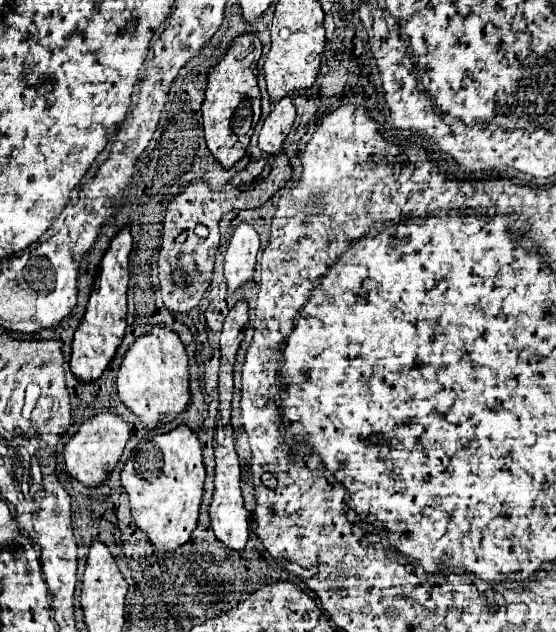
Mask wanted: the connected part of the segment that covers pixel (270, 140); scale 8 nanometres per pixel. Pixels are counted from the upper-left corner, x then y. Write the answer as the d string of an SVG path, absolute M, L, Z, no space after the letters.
M284 98L278 102L278 106L272 110L272 114L264 120L260 138L258 138L258 148L266 154L278 154L288 132L292 130L292 122L296 118L296 110L290 98Z

